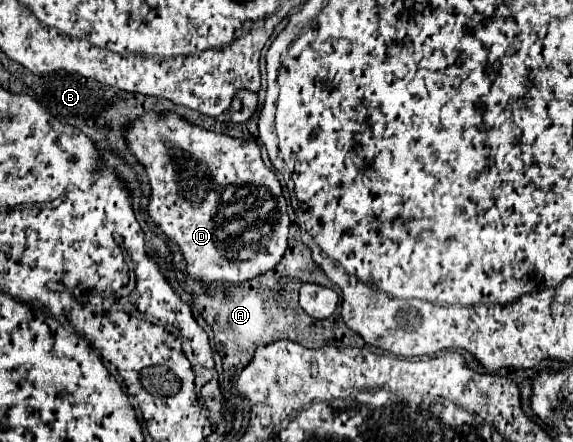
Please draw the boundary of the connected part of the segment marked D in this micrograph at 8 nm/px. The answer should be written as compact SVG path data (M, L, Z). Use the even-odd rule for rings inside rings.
M147 113L143 115L139 121L135 121L133 125L127 127L127 145L131 147L131 151L135 153L135 157L139 157L139 161L143 163L147 175L149 175L149 183L151 183L151 199L149 199L149 217L163 229L163 233L175 241L181 251L183 251L183 257L187 261L187 273L191 277L197 277L197 279L203 279L203 281L231 281L231 283L241 283L241 281L247 281L251 277L257 277L269 269L273 269L285 249L287 249L287 203L285 203L285 197L283 197L283 191L281 191L281 183L277 179L277 175L265 167L263 159L261 159L261 149L255 141L245 141L245 139L233 139L229 135L221 135L221 133L213 133L213 131L207 131L203 127L195 127L191 123L187 123L185 119L181 119L179 115L165 115L165 119L161 119L159 115L153 115L153 113Z

